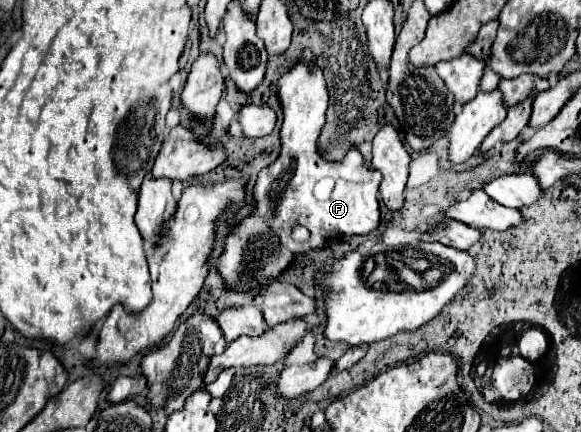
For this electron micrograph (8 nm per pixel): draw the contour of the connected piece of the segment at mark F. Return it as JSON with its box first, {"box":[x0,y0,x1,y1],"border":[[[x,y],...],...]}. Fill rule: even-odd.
{"box":[215,51,381,291],"border":[[[305,51],[301,61],[277,85],[284,116],[279,133],[281,153],[269,167],[261,169],[253,189],[253,213],[229,229],[223,253],[215,263],[229,291],[263,287],[271,279],[277,279],[293,263],[297,253],[317,249],[341,235],[371,233],[381,223],[377,201],[381,173],[371,171],[357,149],[349,151],[339,163],[329,163],[318,152],[317,139],[327,107],[327,85],[313,55]],[[297,223],[311,231],[307,243],[295,243],[291,239],[291,227]]]}

